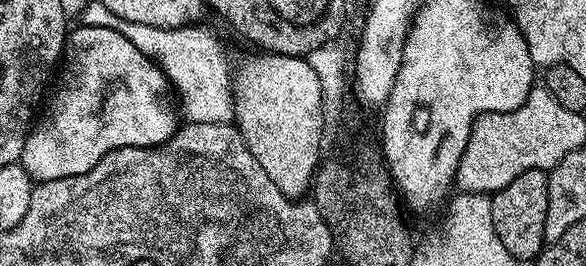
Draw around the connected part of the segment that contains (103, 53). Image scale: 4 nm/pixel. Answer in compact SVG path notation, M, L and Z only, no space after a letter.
M77 24L73 30L71 27L64 39L62 69L59 74L60 87L57 88L44 119L42 114L33 125L20 153L19 165L37 183L90 172L90 168L94 168L94 164L98 164L102 156L118 148L161 146L178 129L178 110L174 105L174 91L167 76L151 58L142 56L142 52L138 52L138 48L134 48L134 44L130 44L130 40L122 36L122 32L114 32L114 28L83 24Z

